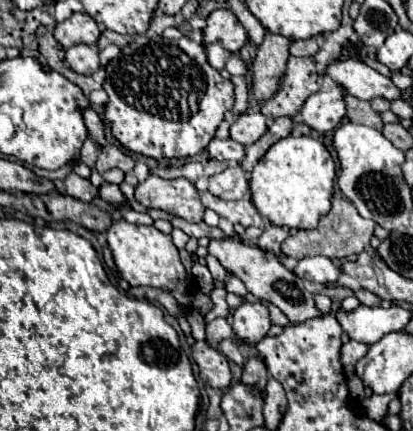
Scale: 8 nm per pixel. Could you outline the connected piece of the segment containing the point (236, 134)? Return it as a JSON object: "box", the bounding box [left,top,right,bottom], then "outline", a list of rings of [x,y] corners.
{"box":[231,113,267,145],"outline":[[[243,113],[231,125],[231,139],[239,141],[241,145],[255,143],[267,131],[267,117],[257,113]]]}

